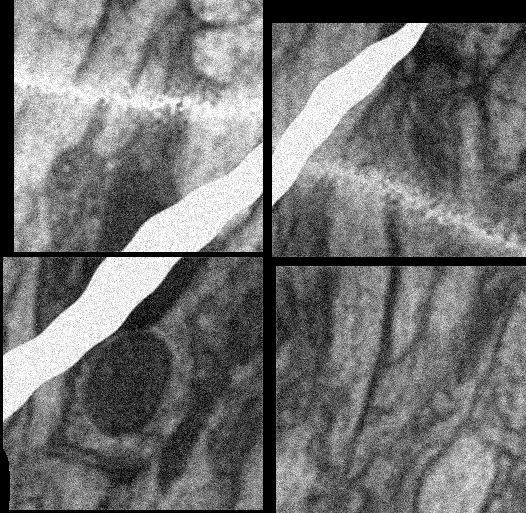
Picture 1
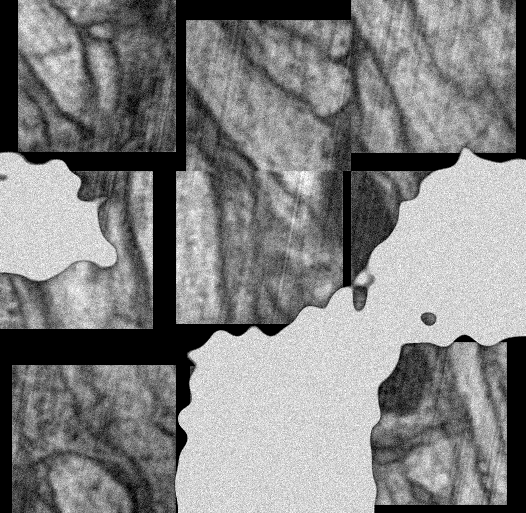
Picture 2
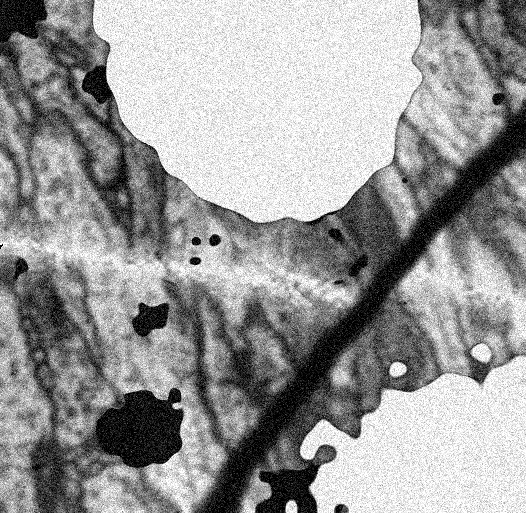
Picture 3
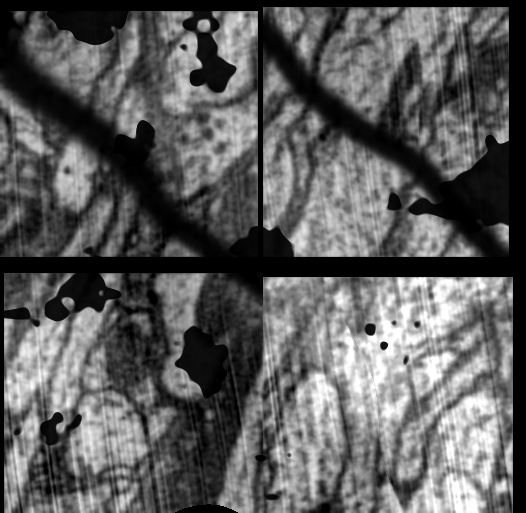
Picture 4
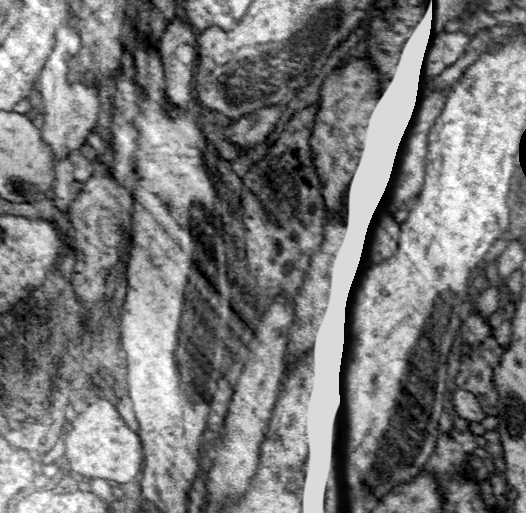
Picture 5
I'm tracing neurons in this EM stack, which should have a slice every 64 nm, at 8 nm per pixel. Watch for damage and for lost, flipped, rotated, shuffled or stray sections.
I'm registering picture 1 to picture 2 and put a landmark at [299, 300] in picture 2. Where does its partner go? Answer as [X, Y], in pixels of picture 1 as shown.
[235, 336]

